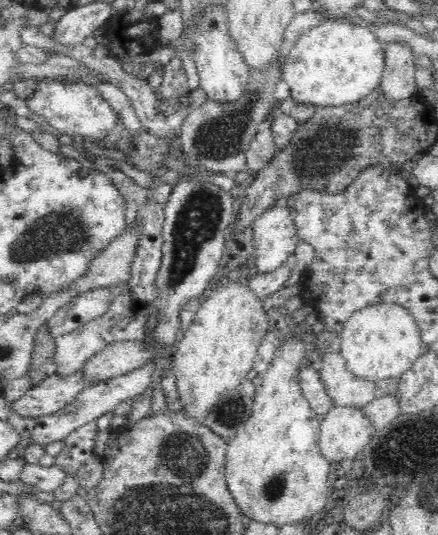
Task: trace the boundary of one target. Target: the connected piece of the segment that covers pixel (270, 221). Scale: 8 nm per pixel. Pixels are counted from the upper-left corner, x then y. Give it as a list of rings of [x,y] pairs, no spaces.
[[[289,203],[276,205],[251,224],[258,273],[273,272],[294,254],[300,238],[291,210]]]

